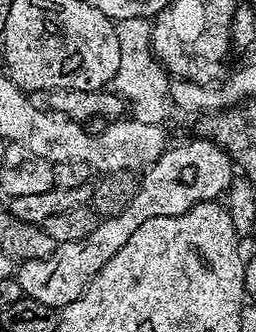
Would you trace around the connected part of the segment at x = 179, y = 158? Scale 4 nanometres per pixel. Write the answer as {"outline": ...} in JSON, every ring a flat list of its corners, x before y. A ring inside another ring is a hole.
{"outline":[[199,136,192,138,191,142,182,142,179,146,171,145,151,166,146,167,138,183,136,196,132,196,132,204,116,216,102,218,92,236,84,236,84,240,57,243,48,256,21,263,17,267,16,277,23,295,32,300,40,300,40,304,48,304,48,308,61,312,68,304,72,304,72,300,84,293,88,284,92,284,96,272,100,272,100,268,104,268,104,264,108,264,108,260,112,260,112,256,116,256,116,252,120,252,124,244,128,244,132,232,136,232,140,224,145,224,147,220,156,220,156,216,180,216,192,209,197,202,221,199,236,177,236,166,226,151,214,142]]}

